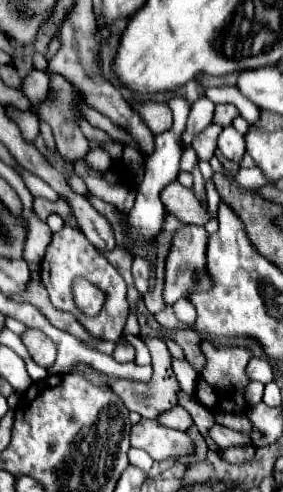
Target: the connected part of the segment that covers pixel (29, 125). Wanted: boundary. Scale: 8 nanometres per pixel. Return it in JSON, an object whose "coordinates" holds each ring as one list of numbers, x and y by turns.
{"coordinates":[[6,105,6,115,20,127,26,141,34,141,40,133,40,121,32,111,20,111,14,105]]}

